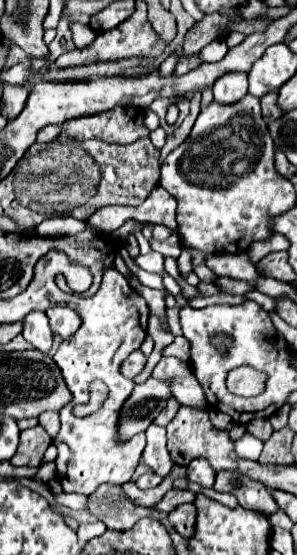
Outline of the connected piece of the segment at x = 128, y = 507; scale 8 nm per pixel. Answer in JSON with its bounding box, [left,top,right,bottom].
[87,485,167,531]

